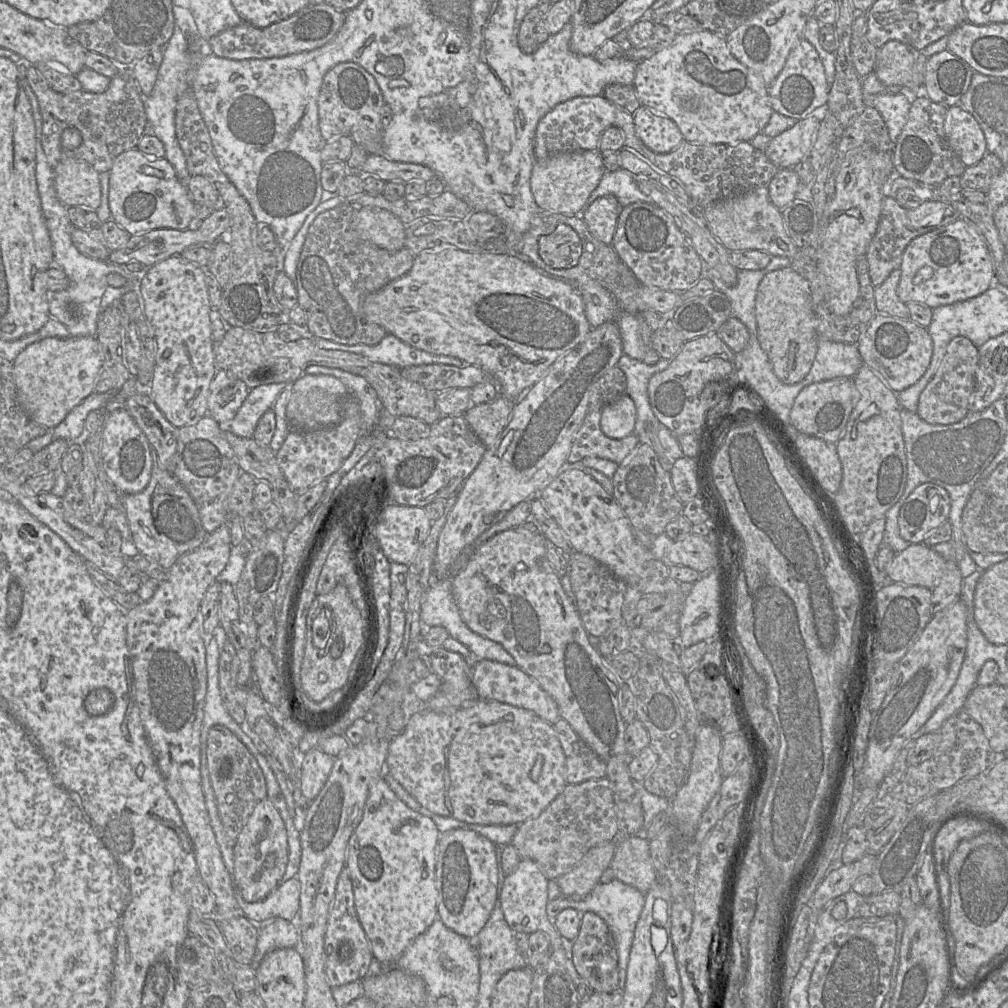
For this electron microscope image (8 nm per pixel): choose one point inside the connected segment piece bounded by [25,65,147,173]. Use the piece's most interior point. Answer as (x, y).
(111, 122)

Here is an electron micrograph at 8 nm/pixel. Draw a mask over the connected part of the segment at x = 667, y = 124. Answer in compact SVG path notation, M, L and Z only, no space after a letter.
M642 105L633 113L633 123L637 136L655 153L669 153L684 140L672 119Z

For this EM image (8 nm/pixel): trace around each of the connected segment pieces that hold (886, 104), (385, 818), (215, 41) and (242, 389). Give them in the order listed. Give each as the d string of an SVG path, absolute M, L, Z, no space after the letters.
M901 93L878 94L874 97L864 95L864 103L879 111L887 126L891 141L896 143L908 120L912 95Z
M383 777L371 781L362 820L348 841L346 868L352 881L359 922L373 957L382 964L395 964L412 942L438 917L435 872L440 836L433 820L410 809L390 789Z
M327 3L308 4L289 18L258 28L246 22L226 29L208 40L211 53L232 60L268 59L311 51L330 42L342 27L345 13Z
M218 369L209 386L208 414L218 423L233 419L250 389L228 371Z

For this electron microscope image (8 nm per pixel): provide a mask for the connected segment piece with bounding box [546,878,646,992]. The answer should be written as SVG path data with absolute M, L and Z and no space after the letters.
M614 878L609 883L604 884L599 882L589 894L579 900L574 900L561 894L547 903L546 913L551 921L554 921L562 910L573 908L582 913L588 911L594 912L606 922L613 935L618 951L619 985L614 992L624 992L625 989L630 951L634 940L636 924L644 906L645 895L635 887Z

